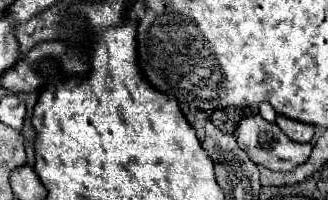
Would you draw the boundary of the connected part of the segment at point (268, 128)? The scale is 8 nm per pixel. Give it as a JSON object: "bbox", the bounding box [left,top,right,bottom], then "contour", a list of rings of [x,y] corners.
{"bbox":[236,116,310,172],"contour":[[[248,116],[236,128],[238,146],[250,156],[254,164],[270,170],[290,172],[310,158],[310,144],[292,142],[276,124],[262,120],[262,116]]]}

